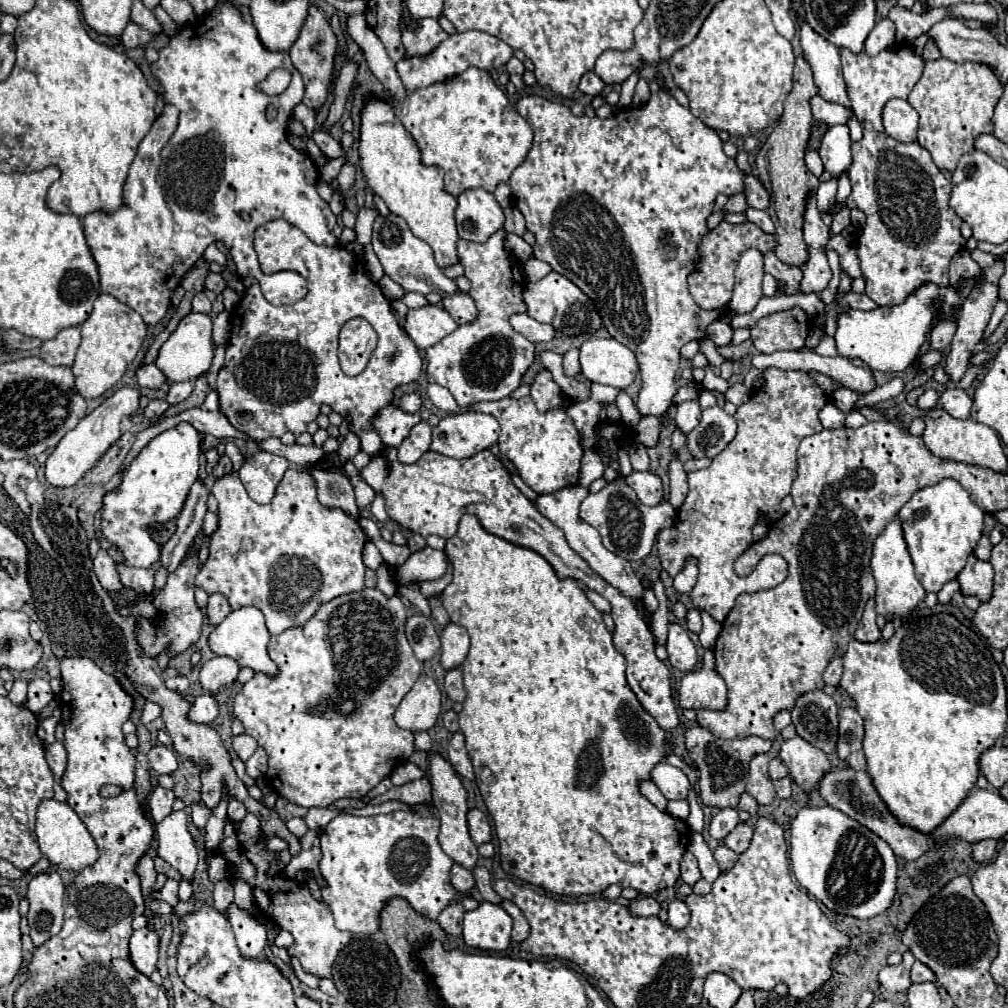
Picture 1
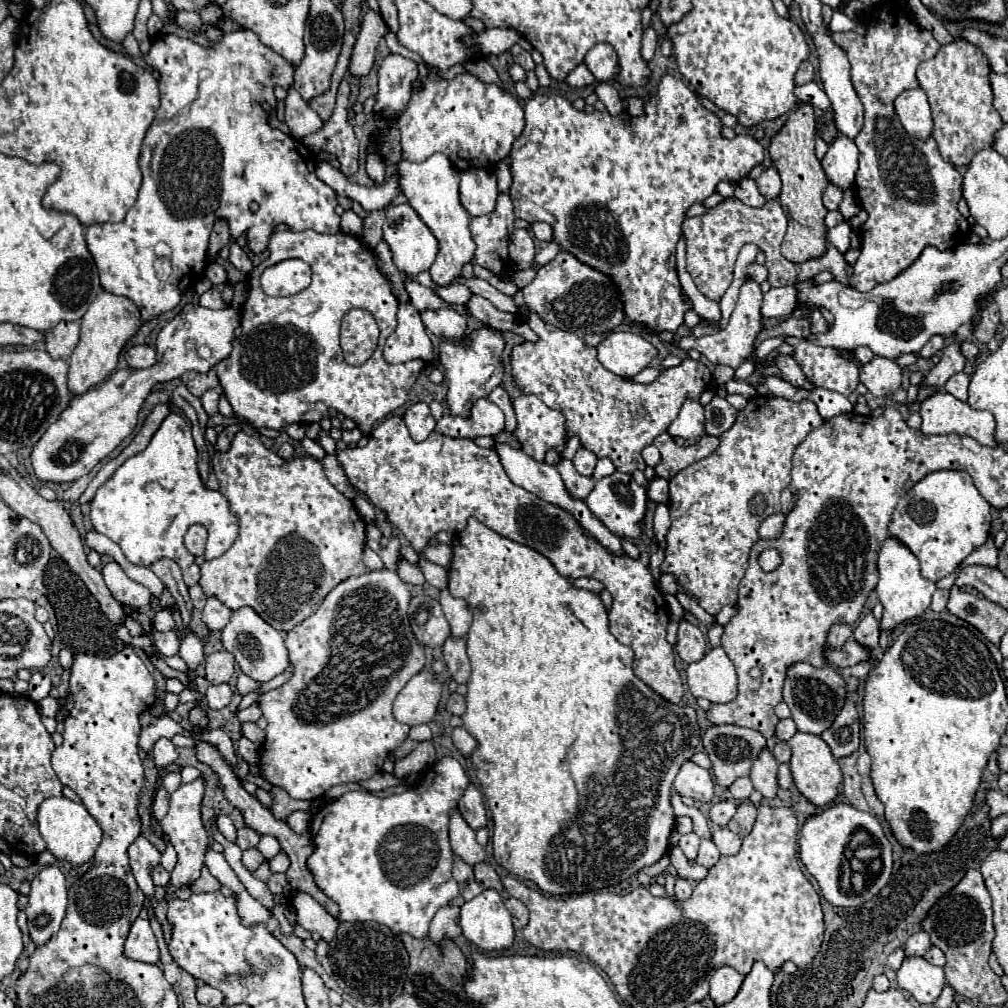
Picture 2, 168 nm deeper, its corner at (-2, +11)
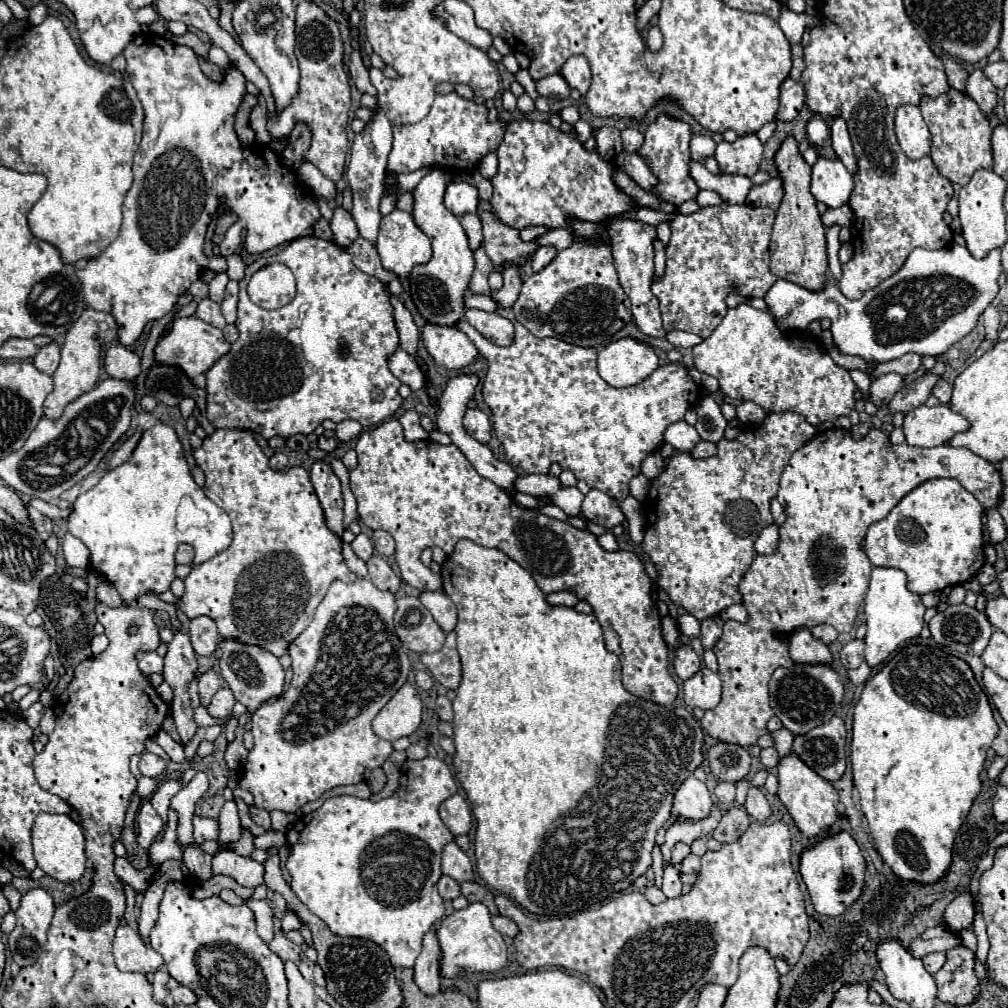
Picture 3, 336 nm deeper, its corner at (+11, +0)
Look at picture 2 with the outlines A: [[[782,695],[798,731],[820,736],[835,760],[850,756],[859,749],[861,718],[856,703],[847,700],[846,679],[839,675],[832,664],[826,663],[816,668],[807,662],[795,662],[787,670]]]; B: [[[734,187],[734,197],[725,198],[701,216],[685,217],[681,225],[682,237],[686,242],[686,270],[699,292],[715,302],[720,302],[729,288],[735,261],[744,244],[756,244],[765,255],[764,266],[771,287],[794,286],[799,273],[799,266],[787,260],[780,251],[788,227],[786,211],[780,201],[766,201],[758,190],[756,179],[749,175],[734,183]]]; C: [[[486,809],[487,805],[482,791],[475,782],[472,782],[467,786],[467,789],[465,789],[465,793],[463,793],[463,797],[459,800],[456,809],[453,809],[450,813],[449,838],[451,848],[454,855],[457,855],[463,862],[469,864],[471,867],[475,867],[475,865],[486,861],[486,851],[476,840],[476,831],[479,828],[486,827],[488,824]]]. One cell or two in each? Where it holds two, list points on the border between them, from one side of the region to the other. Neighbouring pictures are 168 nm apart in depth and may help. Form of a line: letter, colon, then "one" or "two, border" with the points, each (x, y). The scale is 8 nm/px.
A: two, border (847, 700), (834, 718), (820, 735)
B: two, border (733, 197), (737, 197), (744, 203), (752, 206), (761, 205), (765, 200)
C: two, border (456, 809), (464, 821), (475, 831)

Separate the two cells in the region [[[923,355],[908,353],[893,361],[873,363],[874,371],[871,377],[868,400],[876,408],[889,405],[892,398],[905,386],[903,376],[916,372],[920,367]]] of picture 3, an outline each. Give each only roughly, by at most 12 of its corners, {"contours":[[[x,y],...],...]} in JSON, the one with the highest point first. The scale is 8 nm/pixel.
{"contours":[[[908,353],[893,361],[873,363],[871,378],[916,372],[923,355]],[[903,376],[871,378],[867,398],[876,408],[888,406],[905,386]]]}

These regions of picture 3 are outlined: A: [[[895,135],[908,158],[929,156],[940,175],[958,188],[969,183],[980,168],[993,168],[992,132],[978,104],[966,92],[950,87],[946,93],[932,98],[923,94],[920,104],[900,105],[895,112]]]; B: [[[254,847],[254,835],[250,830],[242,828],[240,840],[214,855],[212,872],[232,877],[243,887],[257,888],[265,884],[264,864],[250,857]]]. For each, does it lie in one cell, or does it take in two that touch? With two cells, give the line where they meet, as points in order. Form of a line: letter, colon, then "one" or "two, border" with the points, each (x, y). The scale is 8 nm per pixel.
A: two, border (917, 104), (919, 113), (930, 133), (929, 155)
B: two, border (225, 848), (244, 856), (249, 856)

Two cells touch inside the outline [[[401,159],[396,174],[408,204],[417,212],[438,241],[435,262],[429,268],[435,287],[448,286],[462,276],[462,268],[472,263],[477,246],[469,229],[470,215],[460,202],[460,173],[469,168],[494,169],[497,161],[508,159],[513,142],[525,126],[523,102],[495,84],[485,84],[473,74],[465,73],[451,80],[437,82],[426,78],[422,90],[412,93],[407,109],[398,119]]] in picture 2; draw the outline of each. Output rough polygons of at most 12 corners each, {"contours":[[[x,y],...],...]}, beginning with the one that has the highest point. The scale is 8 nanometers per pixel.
{"contours":[[[465,73],[426,78],[398,119],[401,159],[494,169],[523,102]],[[442,153],[396,164],[402,193],[438,241],[448,286],[477,248],[460,173]]]}

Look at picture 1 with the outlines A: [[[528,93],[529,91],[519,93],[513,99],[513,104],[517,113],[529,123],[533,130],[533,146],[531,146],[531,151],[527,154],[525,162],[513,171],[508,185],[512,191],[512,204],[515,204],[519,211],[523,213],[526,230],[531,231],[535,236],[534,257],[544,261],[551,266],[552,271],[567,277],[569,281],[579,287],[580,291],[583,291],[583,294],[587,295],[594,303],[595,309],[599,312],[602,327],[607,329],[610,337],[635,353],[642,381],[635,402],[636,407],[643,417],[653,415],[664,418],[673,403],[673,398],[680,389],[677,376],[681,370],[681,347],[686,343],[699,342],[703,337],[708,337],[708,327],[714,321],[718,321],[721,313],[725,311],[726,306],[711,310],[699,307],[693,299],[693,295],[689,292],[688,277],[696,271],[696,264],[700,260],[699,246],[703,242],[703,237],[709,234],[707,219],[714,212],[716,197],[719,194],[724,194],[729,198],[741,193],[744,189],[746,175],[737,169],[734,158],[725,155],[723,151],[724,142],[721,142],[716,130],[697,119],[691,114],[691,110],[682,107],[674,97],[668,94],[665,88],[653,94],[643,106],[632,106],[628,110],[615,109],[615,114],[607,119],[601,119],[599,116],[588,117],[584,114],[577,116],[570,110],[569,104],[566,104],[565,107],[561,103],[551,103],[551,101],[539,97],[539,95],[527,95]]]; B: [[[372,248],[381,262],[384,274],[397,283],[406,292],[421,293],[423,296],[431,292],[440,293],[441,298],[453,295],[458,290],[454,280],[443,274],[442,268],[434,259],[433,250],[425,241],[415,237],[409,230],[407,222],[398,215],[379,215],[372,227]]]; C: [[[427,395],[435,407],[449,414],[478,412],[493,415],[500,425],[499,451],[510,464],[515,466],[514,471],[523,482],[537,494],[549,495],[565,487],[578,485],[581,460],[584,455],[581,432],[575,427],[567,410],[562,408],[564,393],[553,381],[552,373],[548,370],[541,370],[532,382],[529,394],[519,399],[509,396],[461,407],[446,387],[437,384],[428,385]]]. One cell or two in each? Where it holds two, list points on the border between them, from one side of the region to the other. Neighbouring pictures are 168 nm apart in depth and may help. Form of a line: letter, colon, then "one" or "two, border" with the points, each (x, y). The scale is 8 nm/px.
A: one
B: one
C: two, border (529, 393), (534, 404), (541, 411), (557, 406), (561, 408)

